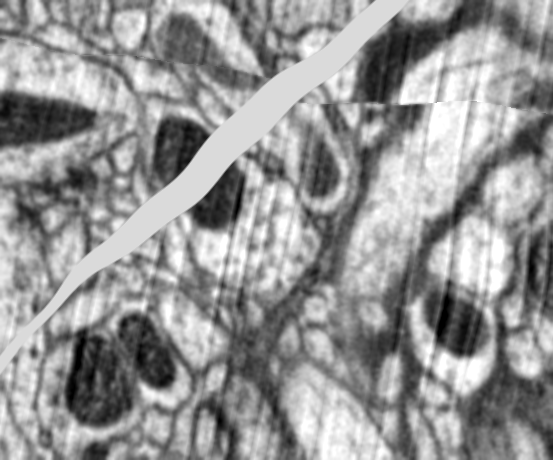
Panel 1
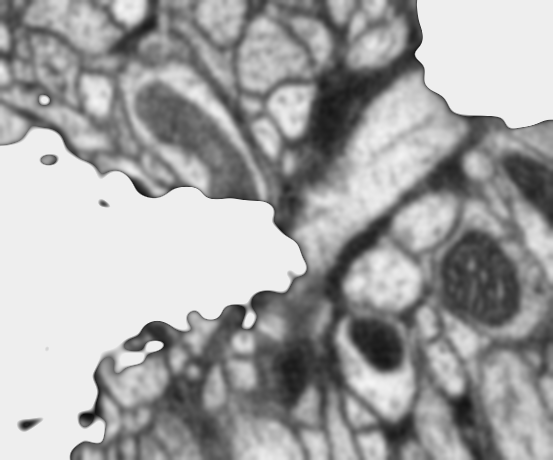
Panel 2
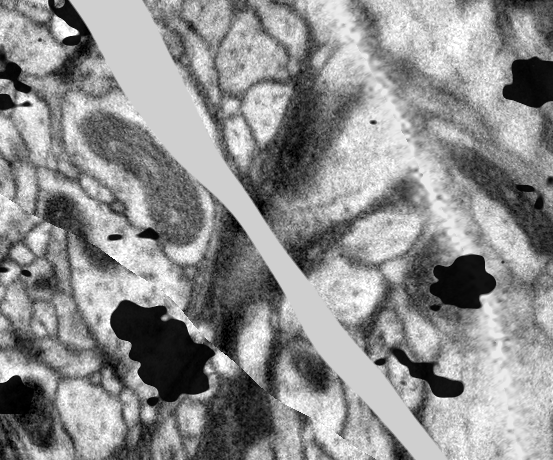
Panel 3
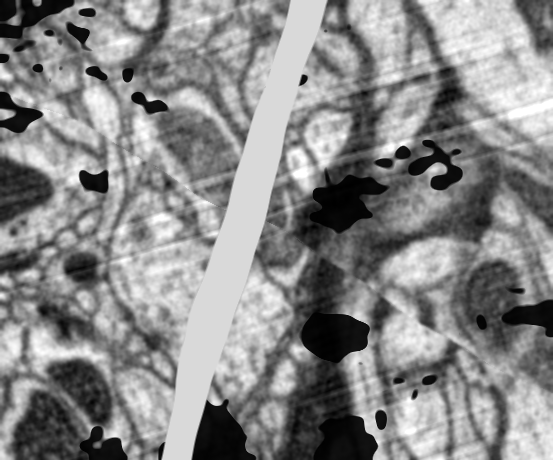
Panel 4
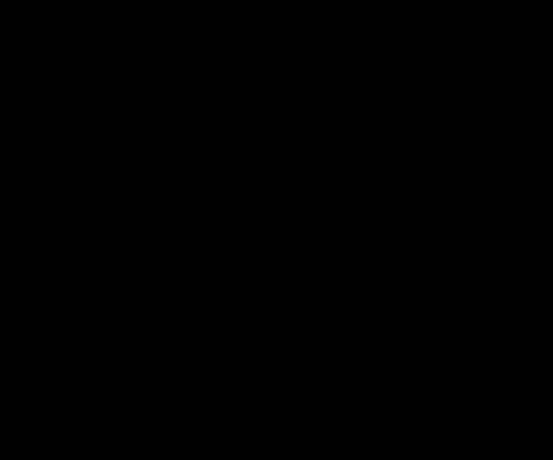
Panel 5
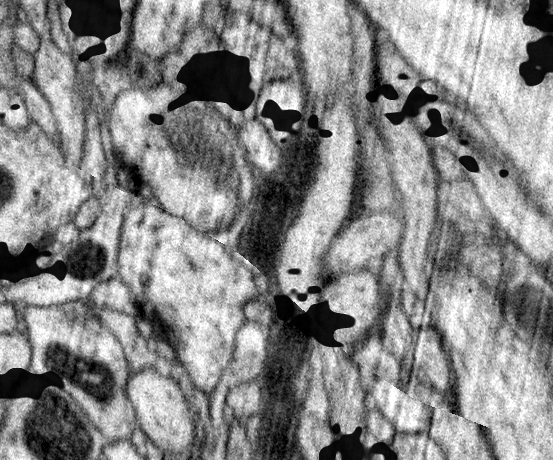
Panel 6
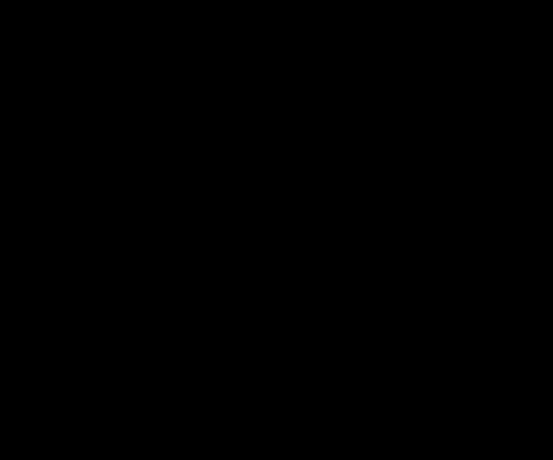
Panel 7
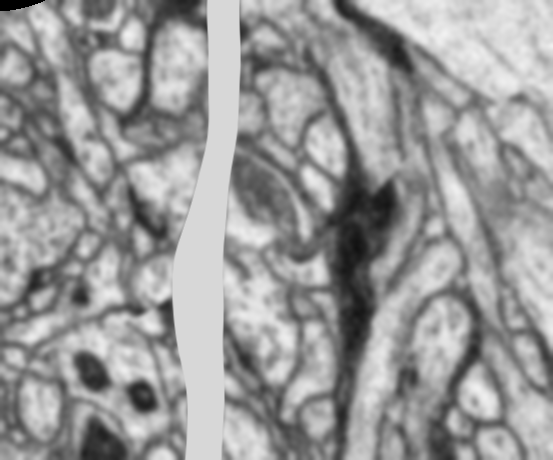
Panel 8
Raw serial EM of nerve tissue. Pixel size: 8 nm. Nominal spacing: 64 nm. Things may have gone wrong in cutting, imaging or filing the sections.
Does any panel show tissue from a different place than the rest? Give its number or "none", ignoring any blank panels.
none

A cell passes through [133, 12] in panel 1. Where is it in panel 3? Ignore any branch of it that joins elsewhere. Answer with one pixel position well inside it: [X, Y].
[32, 115]

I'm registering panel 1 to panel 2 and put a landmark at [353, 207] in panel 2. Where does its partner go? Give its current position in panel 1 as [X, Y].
[433, 183]

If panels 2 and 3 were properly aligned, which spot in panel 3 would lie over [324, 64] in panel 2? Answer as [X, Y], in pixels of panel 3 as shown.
[301, 65]

